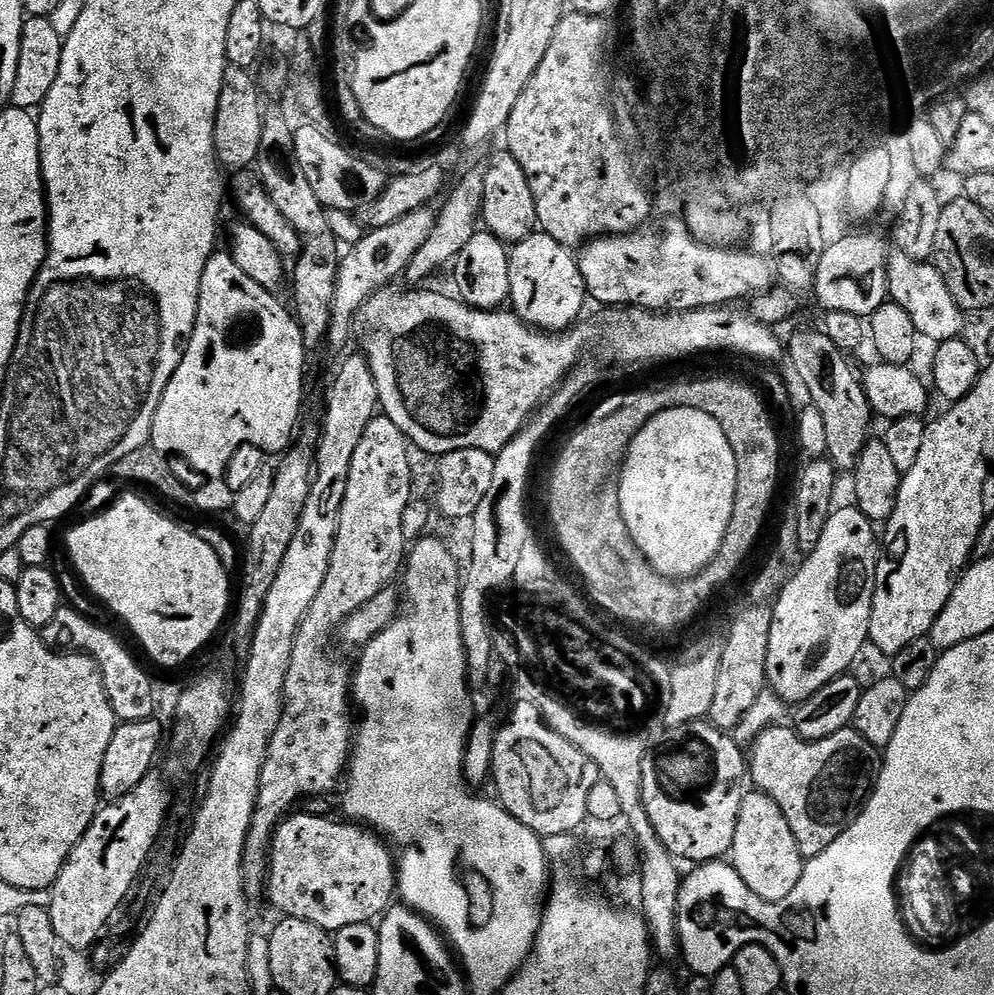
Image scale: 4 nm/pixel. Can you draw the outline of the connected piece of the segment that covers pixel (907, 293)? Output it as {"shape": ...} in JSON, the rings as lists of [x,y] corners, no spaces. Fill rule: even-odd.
{"shape":[[[897,251],[888,257],[888,294],[891,303],[902,306],[914,321],[917,337],[924,336],[931,342],[955,340],[964,328],[966,313],[954,302],[954,294],[946,286],[935,263],[915,260],[904,252]]]}

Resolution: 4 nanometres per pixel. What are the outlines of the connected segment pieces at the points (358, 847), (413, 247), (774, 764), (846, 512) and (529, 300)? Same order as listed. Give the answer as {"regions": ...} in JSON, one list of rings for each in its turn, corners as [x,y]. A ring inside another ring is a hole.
{"regions":[[[[297,814],[285,815],[284,819],[276,825],[270,836],[270,847],[268,849],[267,875],[266,875],[266,897],[274,907],[280,911],[279,915],[284,918],[302,918],[306,922],[314,922],[314,926],[325,928],[330,934],[337,934],[343,928],[356,928],[359,924],[368,924],[379,921],[384,913],[388,911],[397,891],[396,882],[397,869],[394,867],[394,852],[391,847],[375,832],[355,822],[343,822],[339,824],[336,820],[327,820],[324,816],[296,816]]],[[[421,206],[417,212],[408,212],[402,218],[390,222],[390,226],[382,226],[365,231],[364,237],[357,242],[356,248],[345,251],[340,257],[340,269],[334,290],[332,303],[332,321],[328,331],[327,343],[340,348],[353,335],[356,312],[375,292],[389,287],[393,282],[407,273],[410,262],[418,250],[422,250],[422,242],[430,238],[430,230],[434,230],[437,213],[431,207]]],[[[773,726],[764,729],[759,737],[750,745],[750,780],[752,780],[759,791],[767,794],[778,807],[782,810],[782,814],[786,818],[786,822],[790,822],[790,830],[796,839],[796,845],[800,848],[801,854],[806,858],[811,858],[822,854],[822,850],[826,850],[826,846],[830,846],[830,842],[834,842],[844,833],[851,824],[854,823],[857,816],[860,815],[860,809],[868,802],[872,789],[876,786],[876,780],[880,776],[882,767],[882,752],[870,742],[866,742],[866,738],[862,738],[862,734],[858,734],[856,729],[849,726],[838,730],[838,734],[830,734],[830,738],[822,738],[821,740],[804,740],[796,733],[795,727],[792,726]]],[[[855,506],[837,507],[833,511],[832,517],[826,522],[826,530],[822,530],[822,538],[818,538],[818,546],[814,546],[812,553],[804,559],[804,564],[792,575],[788,585],[781,590],[780,595],[774,601],[772,625],[770,626],[770,650],[766,658],[767,687],[775,691],[785,703],[791,706],[803,704],[811,696],[818,694],[818,690],[822,690],[822,686],[826,686],[834,678],[845,675],[851,669],[848,667],[859,658],[864,644],[866,648],[869,643],[868,631],[870,630],[870,614],[872,613],[874,590],[876,589],[876,561],[878,559],[878,532],[872,528],[875,528],[873,521],[868,520],[866,514],[862,514],[859,508]]],[[[533,231],[532,235],[517,244],[511,245],[508,257],[510,270],[510,308],[524,324],[538,328],[542,332],[562,332],[577,323],[580,311],[586,303],[586,293],[583,276],[577,257],[569,249],[562,247],[554,238],[544,232]]]]}

